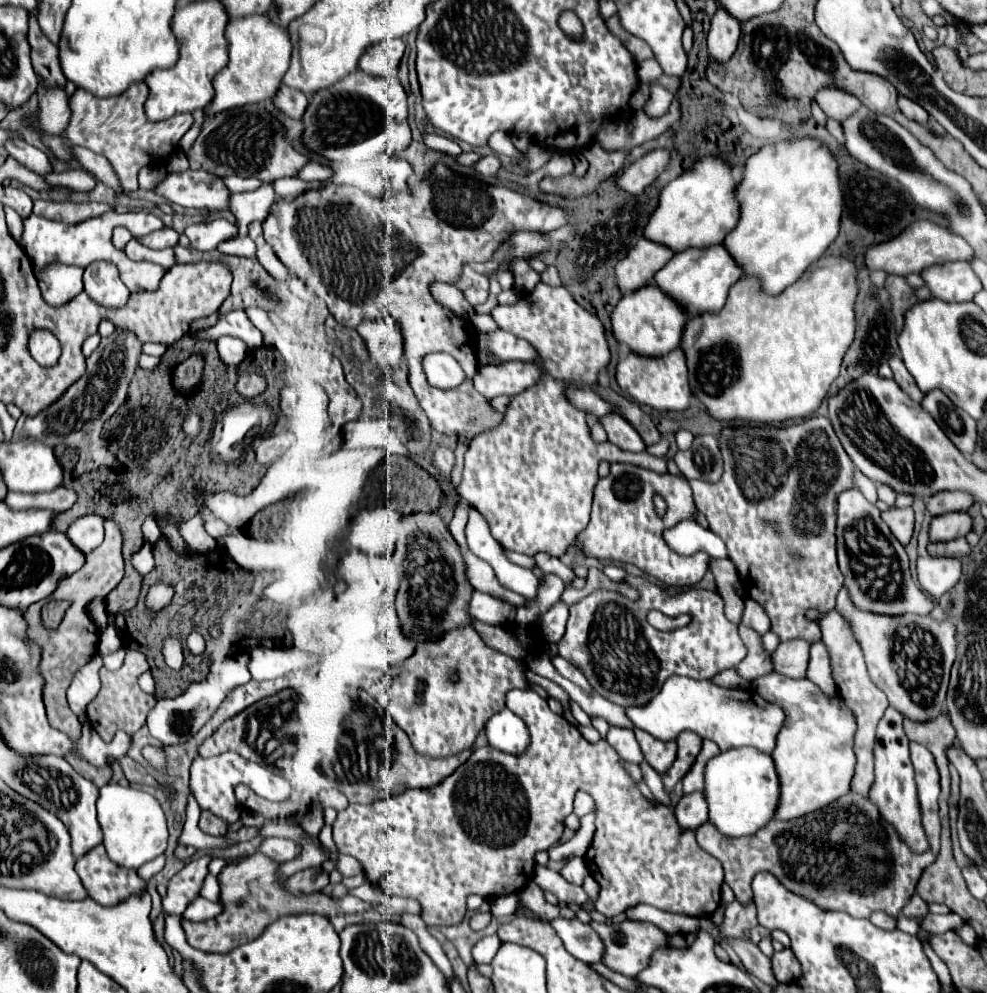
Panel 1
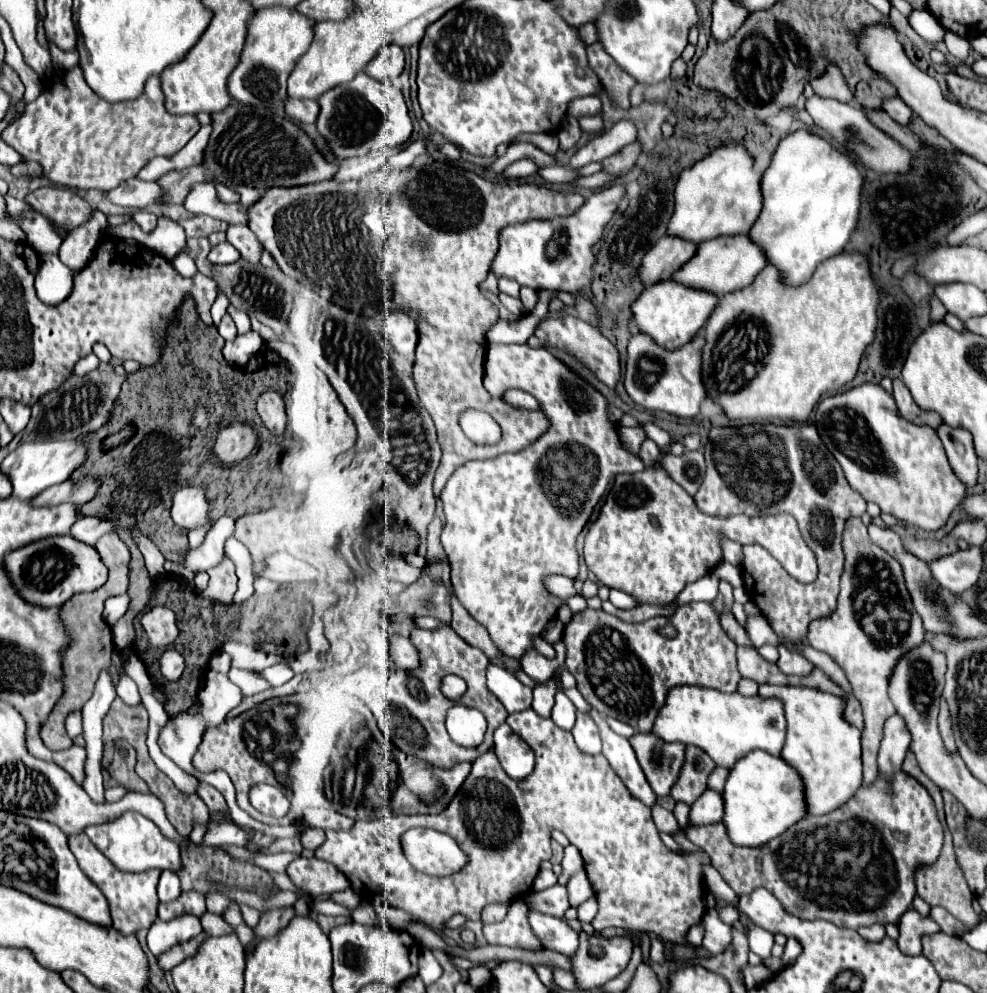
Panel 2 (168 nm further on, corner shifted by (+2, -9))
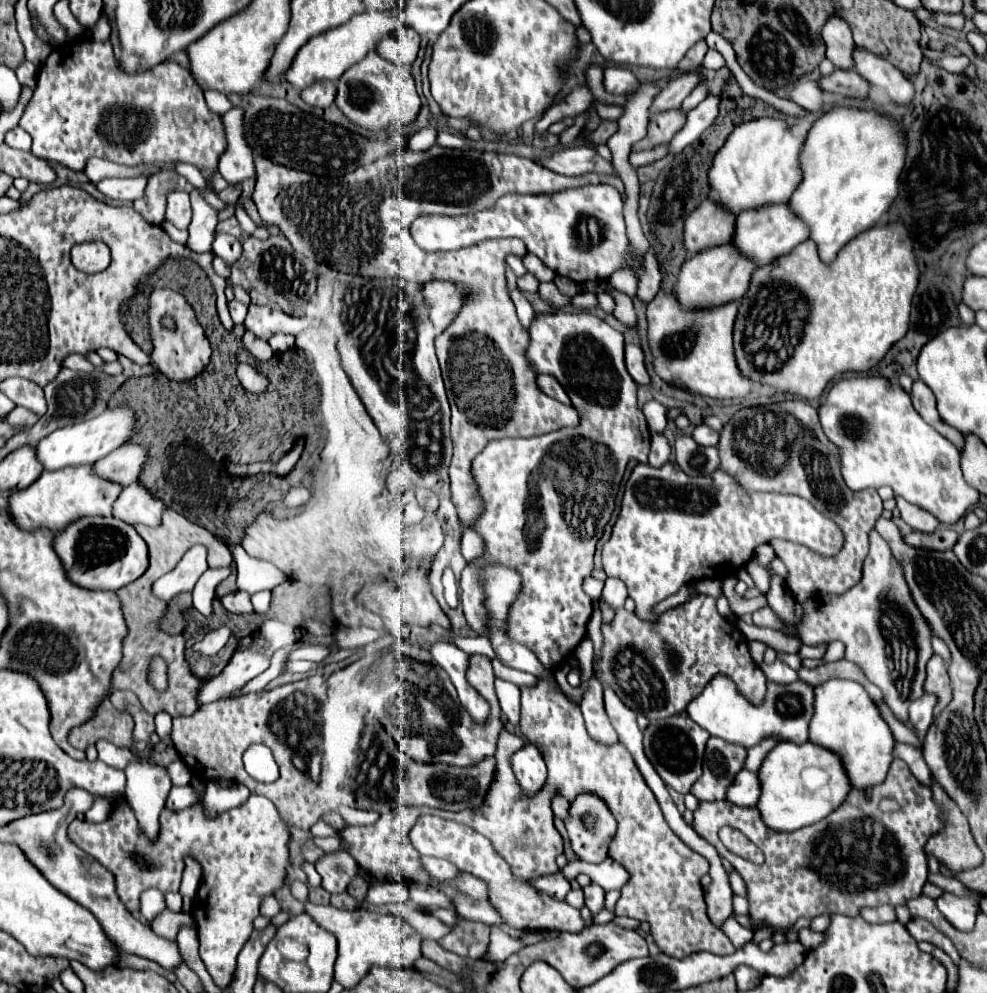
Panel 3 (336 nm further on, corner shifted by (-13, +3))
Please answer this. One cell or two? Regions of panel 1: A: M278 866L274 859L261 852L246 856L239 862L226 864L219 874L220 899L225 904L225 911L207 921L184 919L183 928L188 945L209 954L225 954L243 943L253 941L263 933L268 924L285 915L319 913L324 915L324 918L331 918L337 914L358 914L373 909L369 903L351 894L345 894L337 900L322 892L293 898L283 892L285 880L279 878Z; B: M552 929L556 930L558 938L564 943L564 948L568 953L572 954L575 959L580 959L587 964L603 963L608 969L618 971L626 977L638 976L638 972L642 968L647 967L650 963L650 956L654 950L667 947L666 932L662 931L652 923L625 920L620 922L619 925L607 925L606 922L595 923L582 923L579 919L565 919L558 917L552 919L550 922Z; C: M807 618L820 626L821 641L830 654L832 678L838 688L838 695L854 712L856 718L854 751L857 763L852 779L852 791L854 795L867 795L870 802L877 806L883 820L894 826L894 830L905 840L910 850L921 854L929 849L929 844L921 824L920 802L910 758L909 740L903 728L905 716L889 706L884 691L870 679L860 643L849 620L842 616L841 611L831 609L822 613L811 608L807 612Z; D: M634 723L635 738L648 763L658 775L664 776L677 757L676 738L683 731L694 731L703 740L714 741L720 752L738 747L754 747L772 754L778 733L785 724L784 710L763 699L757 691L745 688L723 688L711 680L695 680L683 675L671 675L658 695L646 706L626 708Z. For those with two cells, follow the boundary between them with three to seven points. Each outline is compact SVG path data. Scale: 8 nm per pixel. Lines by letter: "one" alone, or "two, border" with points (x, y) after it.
A: one
B: two, border (592, 925), (592, 930), (602, 944), (601, 961)
C: two, border (889, 706), (883, 712), (875, 729), (873, 747), (874, 780), (869, 788), (868, 796)
D: two, border (635, 728), (642, 728), (655, 738), (661, 740), (674, 740)

